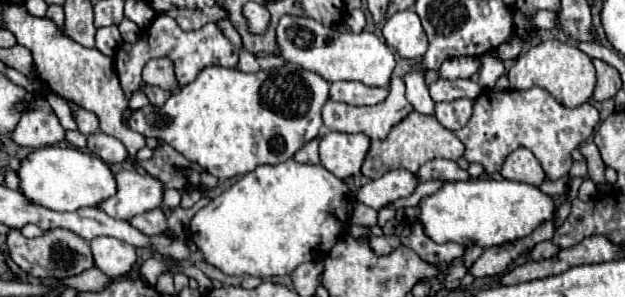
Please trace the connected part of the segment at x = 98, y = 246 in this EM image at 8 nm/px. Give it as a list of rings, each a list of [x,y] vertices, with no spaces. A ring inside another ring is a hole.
[[[100,236],[100,238],[92,240],[90,246],[92,246],[96,266],[110,278],[126,276],[138,260],[136,248],[132,248],[130,244],[126,244],[118,238]]]

